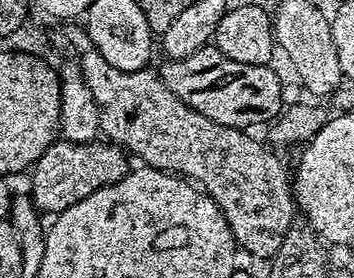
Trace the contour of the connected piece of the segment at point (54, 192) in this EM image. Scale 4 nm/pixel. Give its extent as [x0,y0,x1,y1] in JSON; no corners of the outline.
[30,140,130,216]

